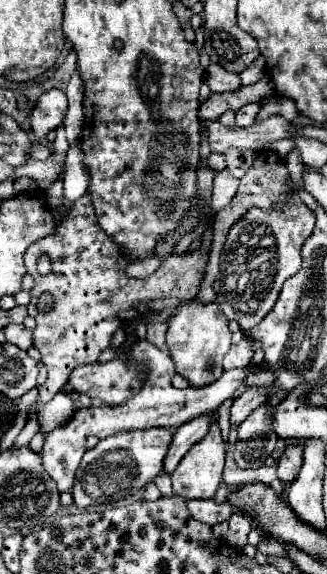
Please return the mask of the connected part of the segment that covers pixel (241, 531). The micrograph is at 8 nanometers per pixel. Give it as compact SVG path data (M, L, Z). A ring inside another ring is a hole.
M234 513L234 515L230 517L228 525L230 525L230 527L228 527L228 533L226 533L226 541L228 541L232 547L242 549L242 547L246 545L248 533L250 533L250 529L252 529L250 519L248 519L246 515L242 515L242 513Z

